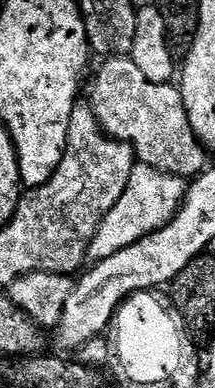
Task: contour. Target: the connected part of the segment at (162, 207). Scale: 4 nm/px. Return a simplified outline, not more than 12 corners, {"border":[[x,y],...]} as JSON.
{"border":[[147,164],[87,250],[98,261],[164,227],[183,204],[185,183]]}

